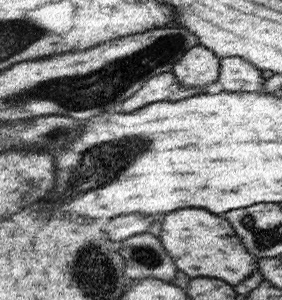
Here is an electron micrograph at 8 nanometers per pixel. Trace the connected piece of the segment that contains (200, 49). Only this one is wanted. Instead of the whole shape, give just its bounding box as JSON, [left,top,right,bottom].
[172,43,220,88]

